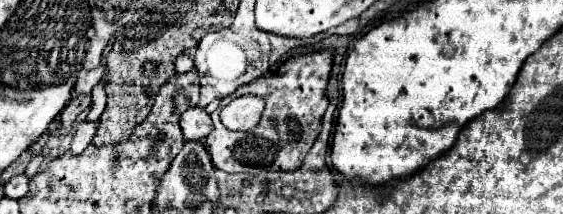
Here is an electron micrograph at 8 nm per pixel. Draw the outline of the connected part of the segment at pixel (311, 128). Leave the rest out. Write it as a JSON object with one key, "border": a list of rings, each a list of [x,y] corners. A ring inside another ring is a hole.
{"border":[[[333,49],[295,55],[287,59],[275,73],[263,75],[257,81],[251,81],[237,89],[233,95],[225,97],[215,113],[211,113],[215,129],[205,139],[205,147],[211,155],[211,161],[217,169],[227,173],[271,173],[271,171],[295,171],[303,165],[307,151],[313,147],[319,129],[321,117],[329,105],[327,99],[327,83],[333,67]],[[241,95],[259,95],[265,101],[263,119],[253,131],[229,131],[221,125],[219,111]]]}

